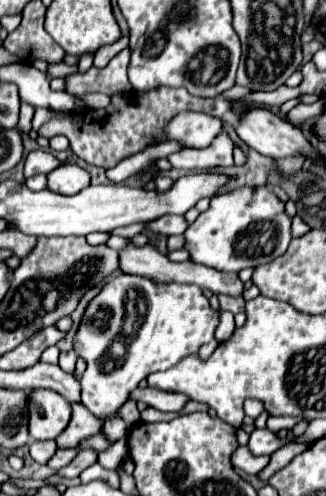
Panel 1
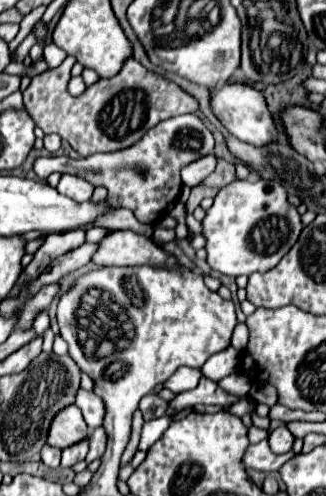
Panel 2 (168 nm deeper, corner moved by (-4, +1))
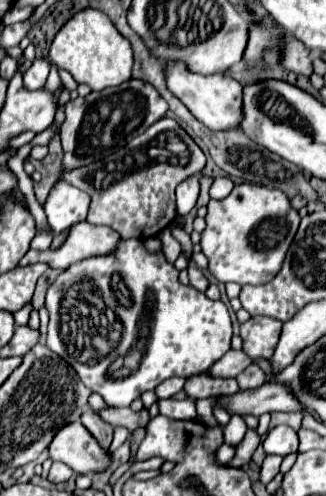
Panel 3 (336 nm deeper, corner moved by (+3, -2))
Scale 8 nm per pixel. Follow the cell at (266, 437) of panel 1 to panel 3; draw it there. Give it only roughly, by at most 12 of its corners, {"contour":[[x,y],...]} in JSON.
{"contour":[[276,426],[266,434],[266,454],[286,456],[298,450],[290,426]]}

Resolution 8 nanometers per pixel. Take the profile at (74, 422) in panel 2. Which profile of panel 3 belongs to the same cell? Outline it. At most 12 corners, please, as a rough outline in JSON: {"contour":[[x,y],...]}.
{"contour":[[82,422],[62,426],[48,446],[52,460],[76,474],[110,464]]}

